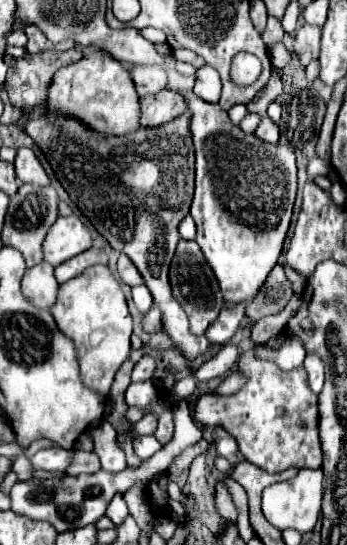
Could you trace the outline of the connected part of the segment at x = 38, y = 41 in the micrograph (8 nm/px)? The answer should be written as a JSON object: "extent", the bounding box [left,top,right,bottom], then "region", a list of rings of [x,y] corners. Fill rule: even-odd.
{"extent":[26,26,74,52],"region":[[[26,26],[26,36],[28,36],[28,46],[26,50],[28,52],[40,52],[40,50],[68,50],[74,46],[74,42],[62,42],[58,46],[54,46],[38,28],[34,26]]]}

